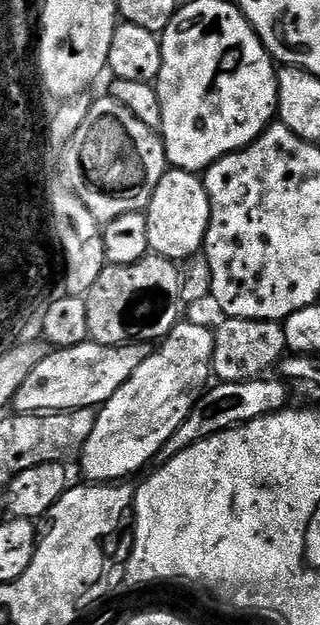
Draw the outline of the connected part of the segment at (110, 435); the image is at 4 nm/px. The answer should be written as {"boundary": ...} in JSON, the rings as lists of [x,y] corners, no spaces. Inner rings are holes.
{"boundary":[[[179,321],[178,325],[166,335],[159,350],[155,349],[132,372],[132,376],[112,397],[98,410],[98,419],[92,428],[92,436],[84,444],[80,455],[82,474],[87,483],[121,482],[129,479],[130,474],[142,470],[151,461],[157,459],[160,448],[164,448],[164,440],[184,424],[188,412],[196,404],[201,394],[205,394],[212,382],[212,352],[214,351],[214,330],[201,326],[198,322]]]}

